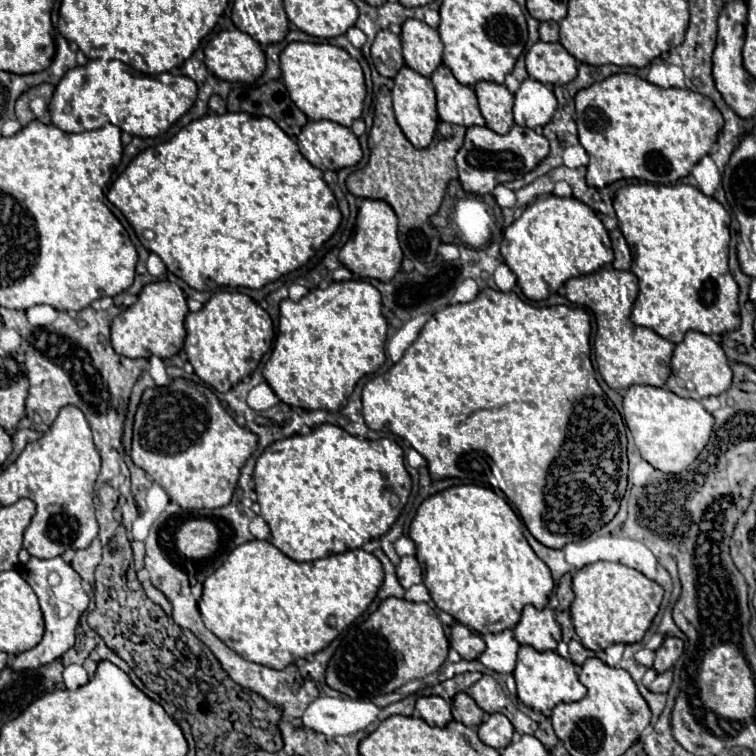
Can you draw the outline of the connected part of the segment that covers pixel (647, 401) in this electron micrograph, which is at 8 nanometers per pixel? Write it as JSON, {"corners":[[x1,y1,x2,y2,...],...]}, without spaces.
{"corners":[[630,386,624,394,624,420,634,436,640,456,656,470,678,474,686,470,708,444,714,418,698,400,680,398,666,388]]}

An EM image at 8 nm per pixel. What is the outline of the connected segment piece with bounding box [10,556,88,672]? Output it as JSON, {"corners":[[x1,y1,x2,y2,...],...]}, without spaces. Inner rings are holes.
{"corners":[[60,556,58,558,50,558,50,560,30,558,30,562,20,568,20,572,22,572,24,580,32,586,32,590,36,592,36,596,40,600,40,608,42,608,44,622,46,622,46,632,44,632,44,638,40,640,38,646,34,646,28,652,22,652,22,654,14,656,14,660,10,664,10,670,14,670,14,672,46,666,52,660,60,658,64,652,68,652,74,646,74,630,78,626,78,620,80,620,82,612,88,608,88,596,86,596,86,592,82,588,82,578],[50,572,56,572,60,576,60,584,58,586,50,586,48,584,48,574]]}

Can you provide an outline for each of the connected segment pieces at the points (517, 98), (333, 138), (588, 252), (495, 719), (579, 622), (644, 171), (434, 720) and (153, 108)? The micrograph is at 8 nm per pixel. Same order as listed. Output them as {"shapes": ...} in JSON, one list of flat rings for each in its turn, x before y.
{"shapes":[[[524,80,514,94,514,122,526,128,546,126,556,112,554,92,538,80]],[[330,120,308,122,298,136,298,146,302,156,322,172,356,166,362,160,360,142,352,130]],[[554,194,538,196,536,202,506,228,500,252,506,266,516,274,522,294,532,302,546,300,550,294,556,294,566,280,594,274,614,260,608,230,594,210,576,198,560,198]],[[490,714,478,728,478,736,486,746,504,750,512,742,514,728,504,714]],[[596,562,576,570,574,602,570,606,572,624,580,642,588,650,606,650,612,644,636,644,644,638,654,616,658,614,664,590,660,584,648,580,642,572,614,562]],[[616,74,592,84,592,88,586,88,584,92,578,92,576,114,578,138,590,158,586,180,592,188,604,188,622,178,636,178,652,184,674,184,686,178,692,168,710,154,724,128,724,120,708,96,686,88,664,90,634,74]],[[428,696,428,698,418,698,416,700,416,710,420,712,420,718,428,724,428,726,446,726,448,722,452,722,452,712,450,712,450,704,440,698,440,696]],[[90,60,86,66,78,66,64,74,48,110,52,124,64,132,96,130,110,122,130,136,156,138,186,114,194,102,196,82,188,76,174,76,170,72,144,76,120,60]]]}

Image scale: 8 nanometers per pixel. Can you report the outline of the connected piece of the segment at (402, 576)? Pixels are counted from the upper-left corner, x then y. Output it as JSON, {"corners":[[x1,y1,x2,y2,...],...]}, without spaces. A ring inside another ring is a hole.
{"corners":[[402,556,400,564,396,566,396,576,402,584,402,588,410,588,412,584,422,582,422,568,416,560,416,556]]}

